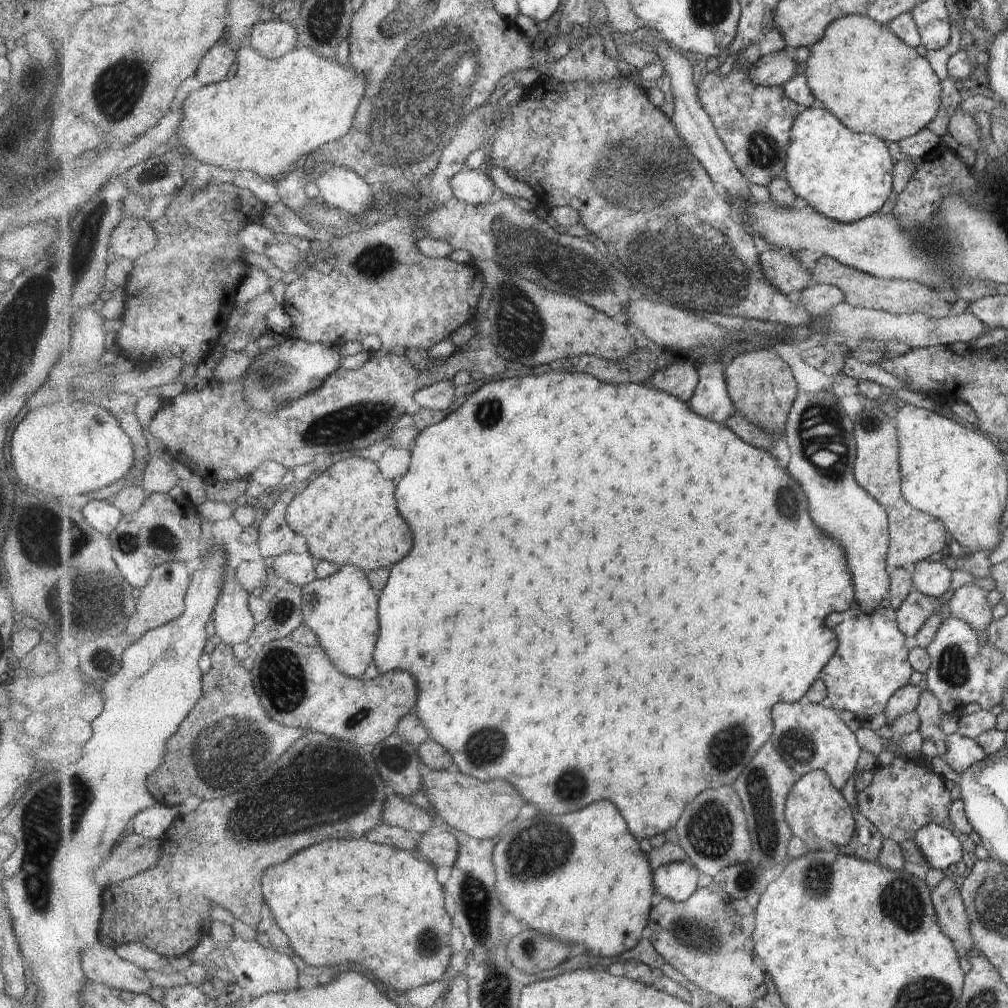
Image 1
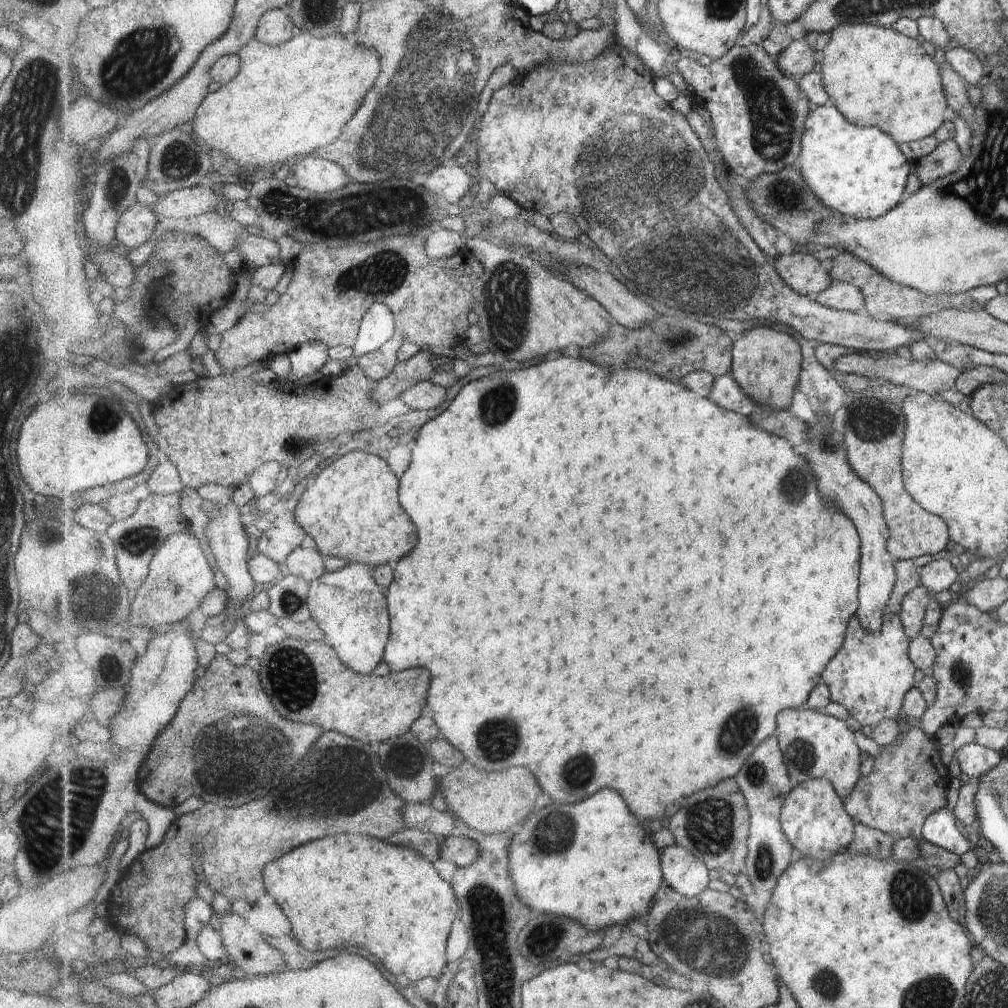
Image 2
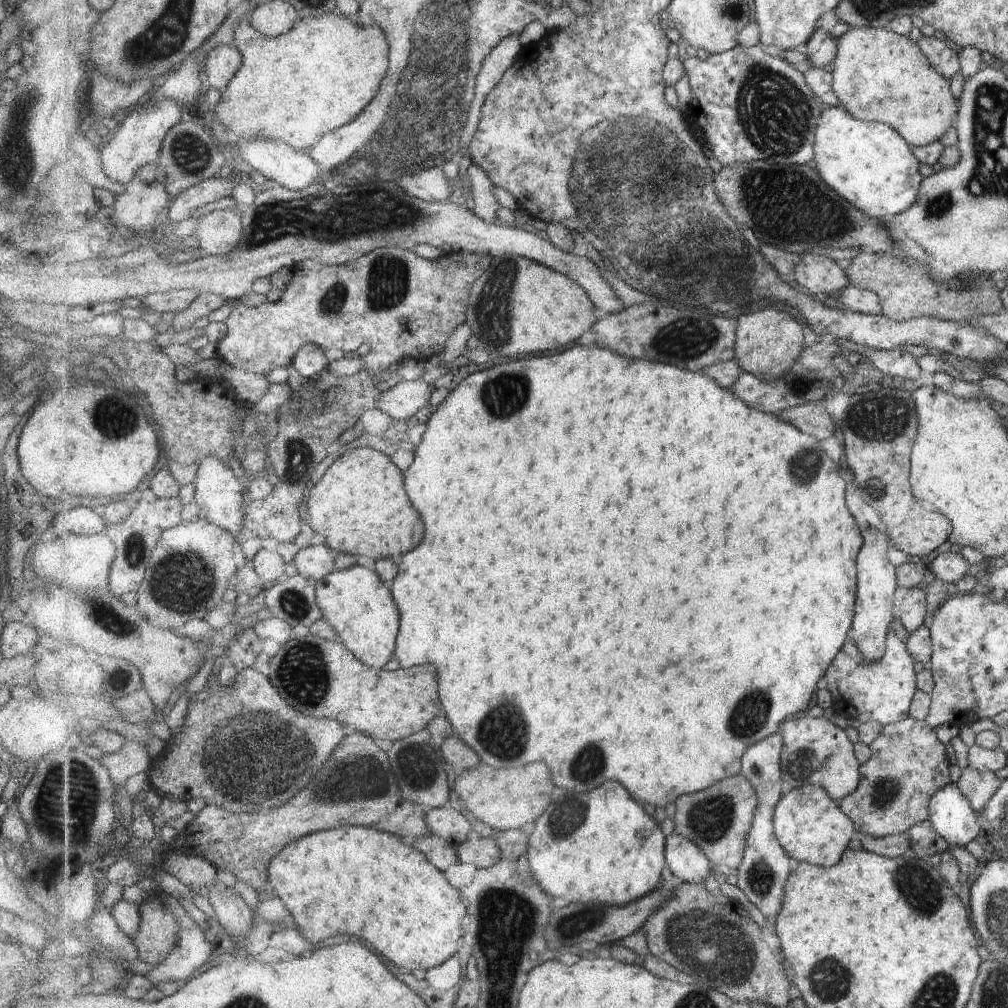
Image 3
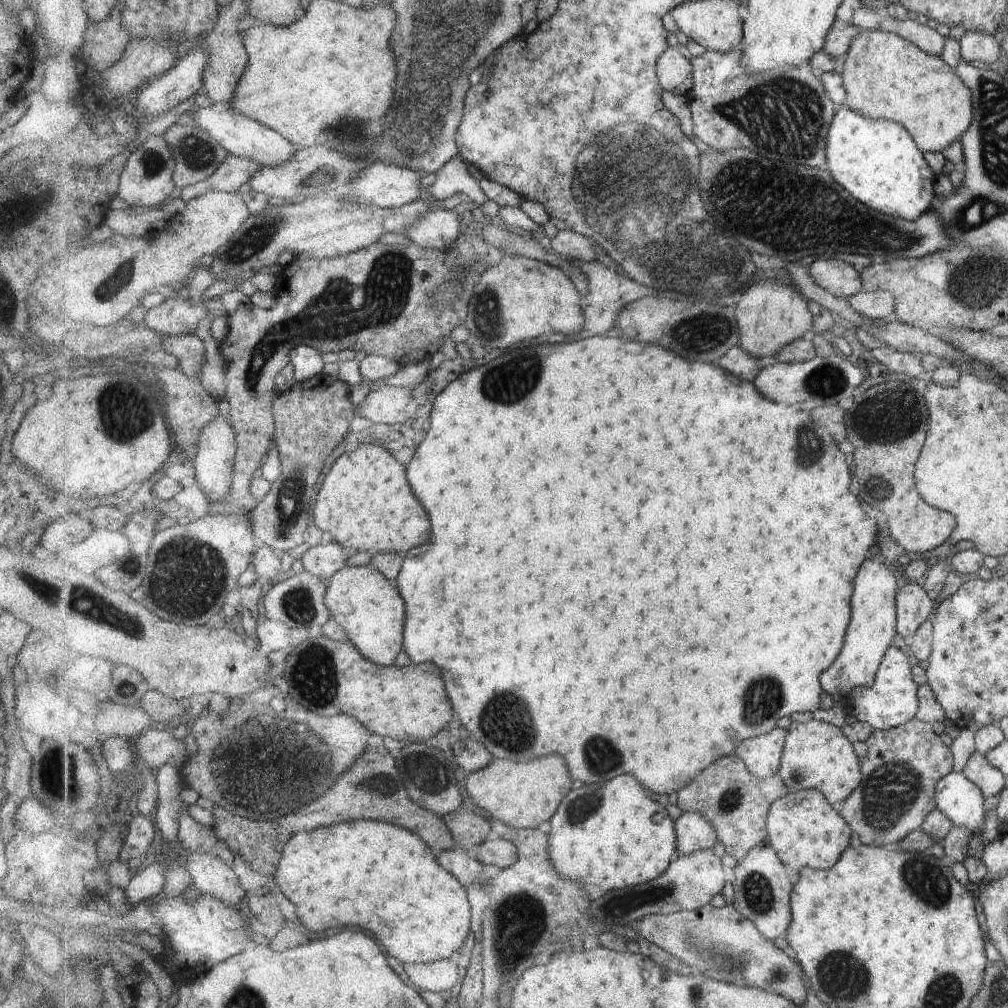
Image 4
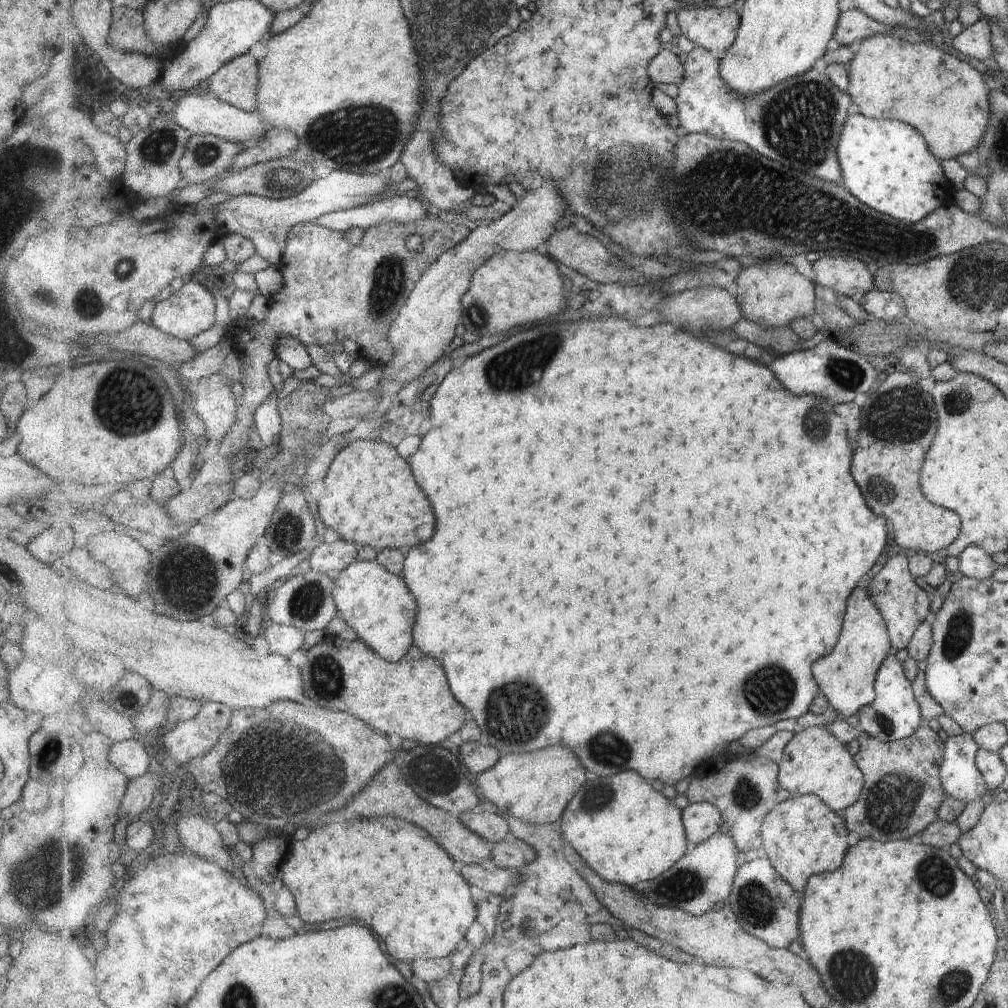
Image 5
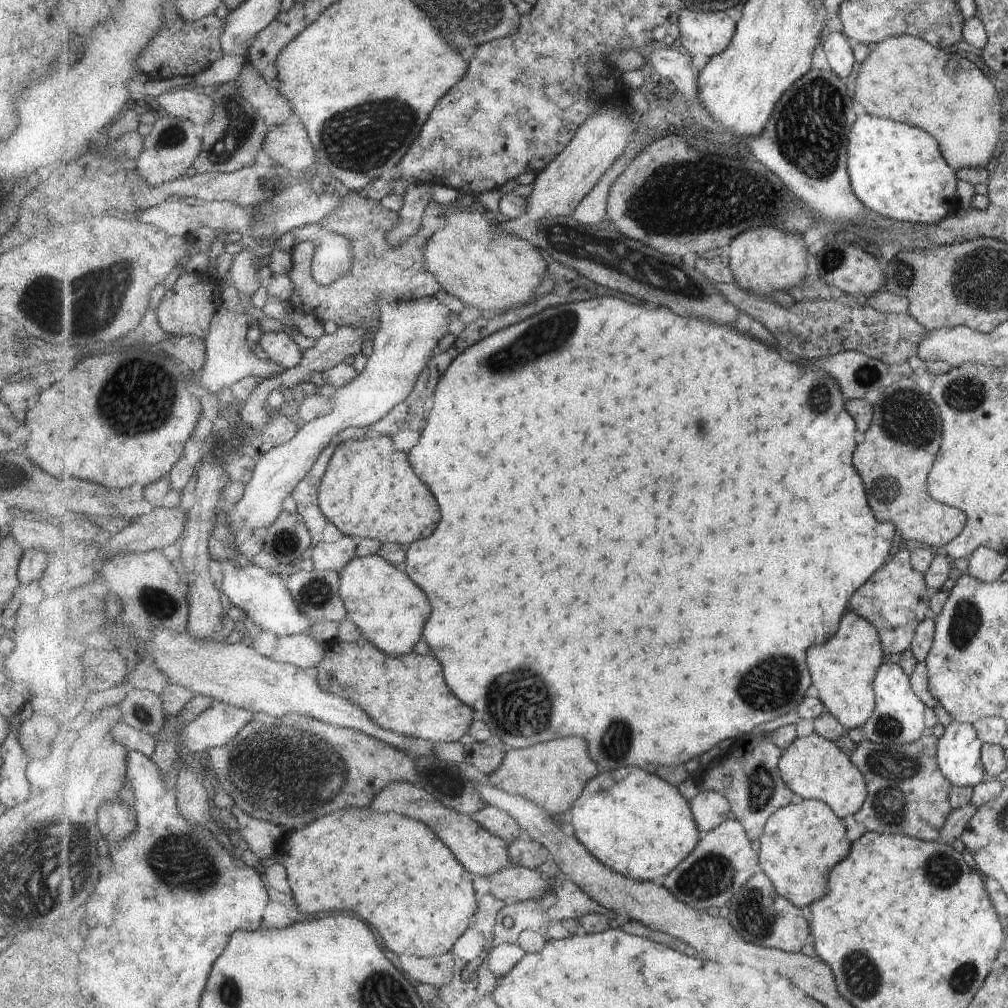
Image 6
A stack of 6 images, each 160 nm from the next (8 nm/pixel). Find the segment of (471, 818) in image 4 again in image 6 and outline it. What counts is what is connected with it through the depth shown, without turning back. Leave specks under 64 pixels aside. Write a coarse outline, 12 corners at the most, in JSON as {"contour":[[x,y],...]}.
{"contour":[[491,804],[472,814],[488,831],[517,840],[521,829],[515,817]]}

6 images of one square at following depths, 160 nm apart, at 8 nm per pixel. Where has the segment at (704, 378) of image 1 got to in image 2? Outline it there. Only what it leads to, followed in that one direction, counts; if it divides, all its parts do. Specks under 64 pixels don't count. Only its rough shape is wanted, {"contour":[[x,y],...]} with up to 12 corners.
{"contour":[[731,374],[716,377],[709,398],[747,417],[764,410]]}

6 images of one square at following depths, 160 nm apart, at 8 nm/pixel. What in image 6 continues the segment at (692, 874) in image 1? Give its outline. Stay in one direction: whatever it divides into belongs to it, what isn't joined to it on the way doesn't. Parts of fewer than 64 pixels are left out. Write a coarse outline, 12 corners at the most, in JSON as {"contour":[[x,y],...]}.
{"contour":[[701,791],[690,801],[701,834],[729,818],[726,796]]}

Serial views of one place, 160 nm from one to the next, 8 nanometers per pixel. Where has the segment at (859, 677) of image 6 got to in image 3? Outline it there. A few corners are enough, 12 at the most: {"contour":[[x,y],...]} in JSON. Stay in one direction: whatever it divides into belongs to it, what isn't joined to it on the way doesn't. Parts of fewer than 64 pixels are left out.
{"contour":[[862,530],[850,639],[867,663],[886,648],[895,592],[885,533]]}

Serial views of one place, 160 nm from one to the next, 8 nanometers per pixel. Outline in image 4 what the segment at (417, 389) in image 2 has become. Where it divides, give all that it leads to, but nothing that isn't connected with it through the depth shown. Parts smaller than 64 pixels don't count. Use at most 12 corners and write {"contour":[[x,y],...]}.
{"contour":[[381,384],[356,414],[374,424],[396,425],[411,417],[409,387]]}

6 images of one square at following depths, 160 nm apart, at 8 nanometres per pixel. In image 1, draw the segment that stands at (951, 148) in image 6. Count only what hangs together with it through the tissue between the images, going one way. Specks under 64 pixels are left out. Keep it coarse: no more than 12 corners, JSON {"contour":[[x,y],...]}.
{"contour":[[863,15],[809,47],[815,98],[898,142],[938,111],[925,57]]}

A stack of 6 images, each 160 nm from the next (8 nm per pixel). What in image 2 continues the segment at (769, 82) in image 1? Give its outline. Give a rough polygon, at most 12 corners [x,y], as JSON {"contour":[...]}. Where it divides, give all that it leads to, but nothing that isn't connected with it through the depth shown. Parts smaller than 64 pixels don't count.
{"contour":[[793,41],[778,66],[793,78],[811,73],[821,54]]}

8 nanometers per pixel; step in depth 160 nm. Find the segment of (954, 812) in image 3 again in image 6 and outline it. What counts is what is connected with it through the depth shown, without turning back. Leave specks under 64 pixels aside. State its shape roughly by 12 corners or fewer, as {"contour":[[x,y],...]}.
{"contour":[[951,721],[936,744],[950,786],[982,782],[982,742]]}

